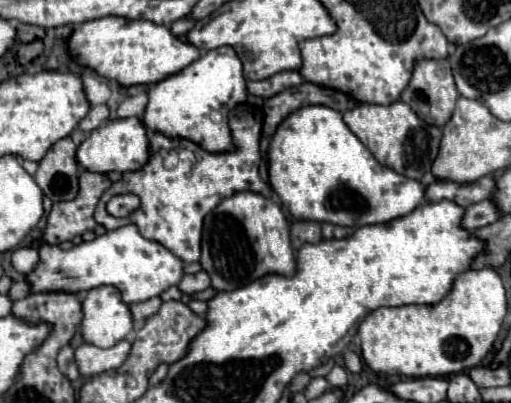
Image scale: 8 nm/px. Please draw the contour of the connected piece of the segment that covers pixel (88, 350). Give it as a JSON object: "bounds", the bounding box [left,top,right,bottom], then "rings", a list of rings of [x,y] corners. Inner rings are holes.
{"bounds":[75,340,131,378],"rings":[[[121,340],[119,344],[115,344],[113,348],[107,348],[107,350],[83,342],[75,350],[75,360],[77,360],[81,376],[89,378],[89,376],[119,368],[125,362],[129,350],[131,350],[131,344],[127,340]]]}

